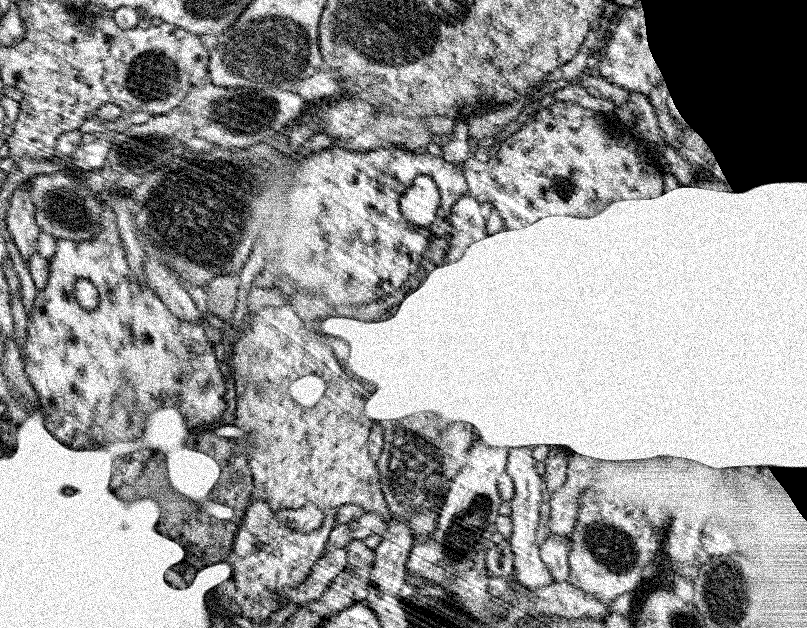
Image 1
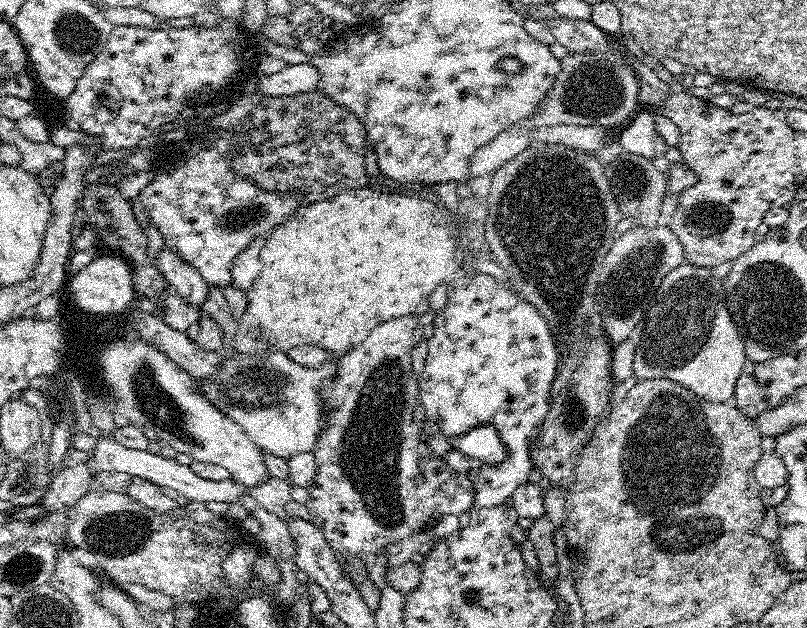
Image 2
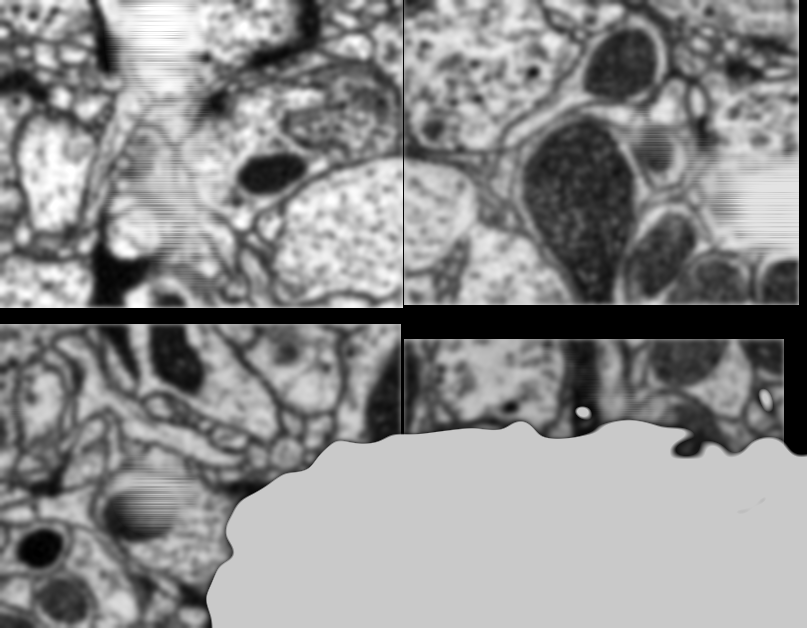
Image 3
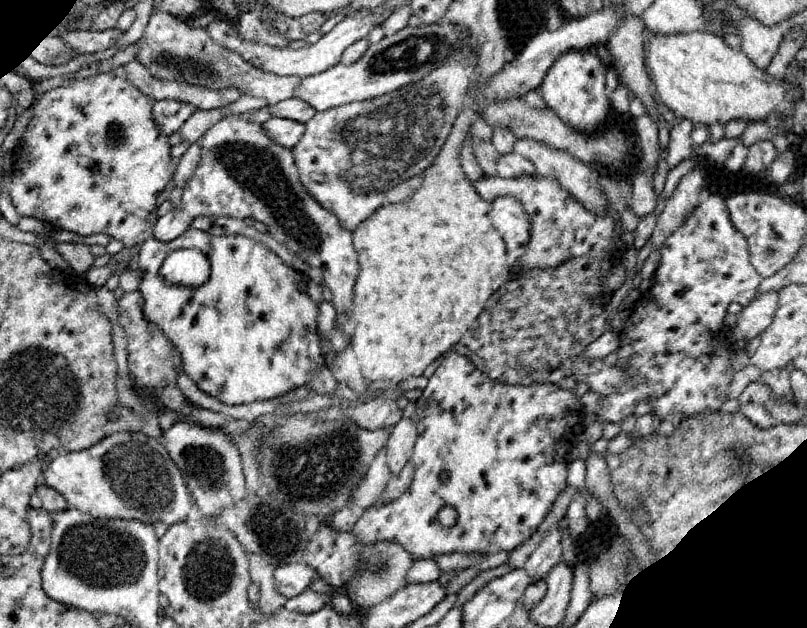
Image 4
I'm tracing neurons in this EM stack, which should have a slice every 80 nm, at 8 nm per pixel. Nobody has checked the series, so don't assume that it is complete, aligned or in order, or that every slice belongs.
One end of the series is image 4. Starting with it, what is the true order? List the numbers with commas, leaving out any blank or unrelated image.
4, 1, 2, 3

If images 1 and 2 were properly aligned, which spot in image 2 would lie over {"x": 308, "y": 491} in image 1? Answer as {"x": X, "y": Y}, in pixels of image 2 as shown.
{"x": 279, "y": 266}

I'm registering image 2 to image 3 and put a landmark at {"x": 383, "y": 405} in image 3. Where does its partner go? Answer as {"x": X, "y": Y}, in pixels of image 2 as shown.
{"x": 354, "y": 440}

